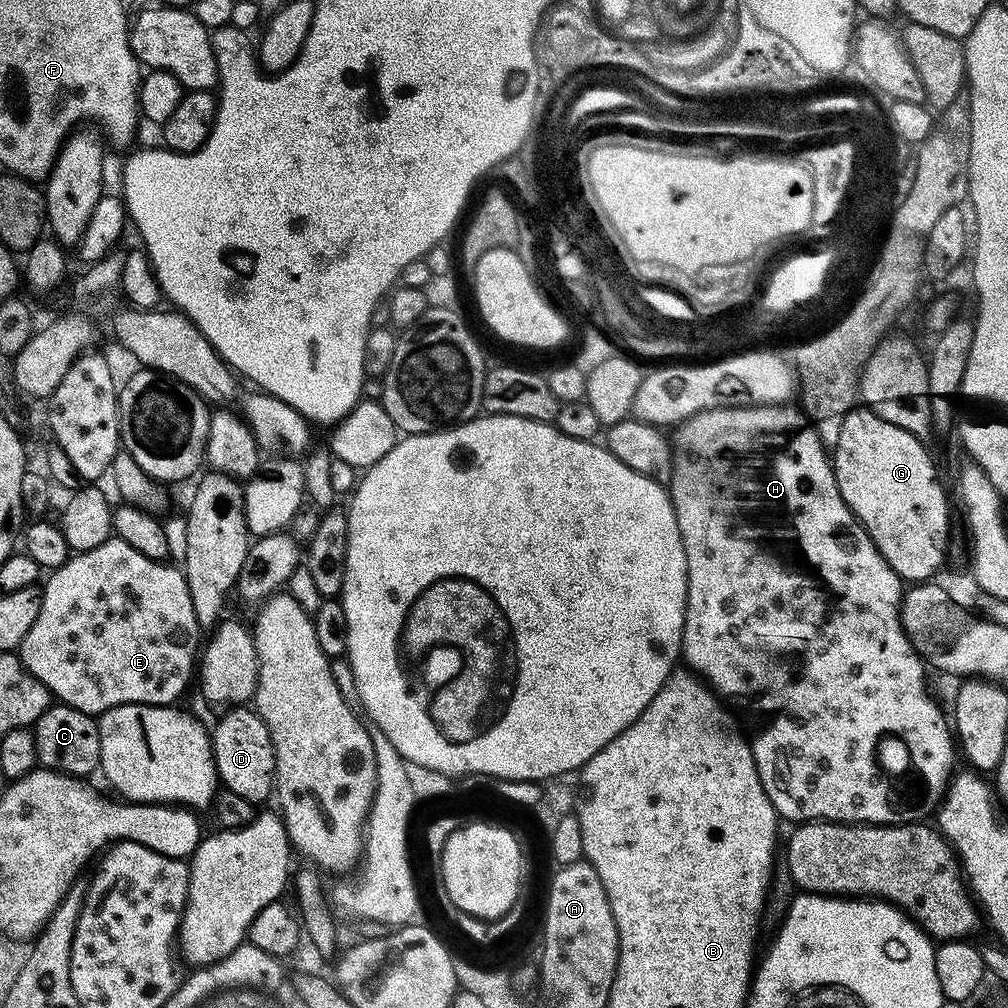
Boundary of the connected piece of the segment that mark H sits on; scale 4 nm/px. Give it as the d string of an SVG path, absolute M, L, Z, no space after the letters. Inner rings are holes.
M787 403L749 404L746 408L711 408L705 412L694 414L690 419L685 420L683 424L675 429L676 437L674 435L671 437L670 443L673 454L672 479L667 481L666 487L669 496L672 497L674 514L678 518L678 530L682 534L682 546L686 550L686 570L688 571L684 633L680 643L682 660L721 700L731 705L743 717L746 724L746 719L748 719L749 725L747 724L747 727L750 729L754 766L758 766L758 778L762 782L762 790L766 794L766 798L770 798L770 802L774 806L779 819L793 822L832 821L840 824L915 824L931 817L939 809L944 793L948 790L949 783L954 775L954 769L957 767L957 765L955 766L956 756L958 760L958 744L954 739L954 728L946 712L943 712L936 705L935 698L928 693L928 680L924 677L926 665L914 650L914 646L900 621L900 604L904 600L906 591L900 575L886 562L886 558L882 558L882 554L874 546L870 534L866 534L866 530L858 522L858 518L852 513L850 506L846 506L846 502L838 490L838 482L832 469L829 449L821 442L820 436L816 433L815 428L812 427L807 415L799 407L796 407L797 409L792 407L791 403Z

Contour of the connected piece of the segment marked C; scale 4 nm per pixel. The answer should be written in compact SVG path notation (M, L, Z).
M53 703L36 719L32 737L36 743L36 758L43 767L67 776L88 778L100 766L102 738L97 717L69 704Z

